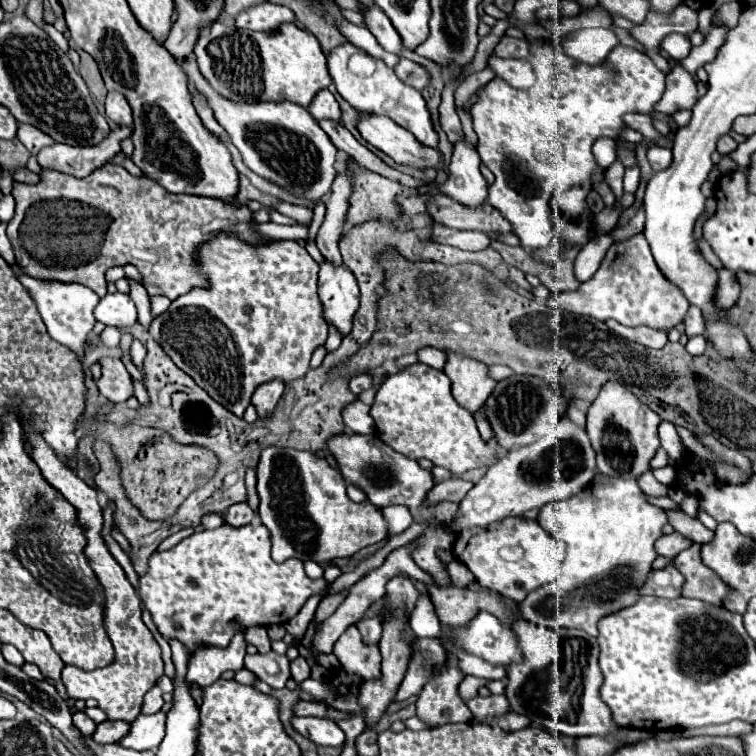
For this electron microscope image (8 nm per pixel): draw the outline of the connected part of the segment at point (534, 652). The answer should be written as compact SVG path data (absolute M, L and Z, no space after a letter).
M519 614L519 618L513 624L513 632L519 640L519 648L523 652L523 664L511 664L507 668L507 688L505 696L511 704L511 710L517 714L531 716L529 720L533 724L539 724L551 732L579 738L579 732L593 732L593 734L611 734L617 732L619 726L611 720L609 708L599 698L599 688L603 682L603 676L599 672L599 646L597 640L583 630L563 630L561 636L549 628L539 628L531 622L525 622Z

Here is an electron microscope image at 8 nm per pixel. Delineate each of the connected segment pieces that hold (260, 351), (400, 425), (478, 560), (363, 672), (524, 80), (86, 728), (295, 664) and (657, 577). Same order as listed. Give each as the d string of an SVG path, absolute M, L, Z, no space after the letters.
M217 236L199 248L199 266L207 274L211 288L195 288L153 318L149 334L169 358L189 374L213 400L225 406L235 416L243 418L251 404L251 394L267 380L283 380L285 384L303 378L309 370L311 354L325 344L327 324L317 296L317 262L307 250L293 240L279 240L269 246L249 246L233 236Z
M413 364L399 374L387 376L377 388L371 416L379 432L377 436L393 450L411 460L427 458L433 464L447 468L451 474L463 474L485 466L489 458L495 458L499 446L495 438L483 442L473 414L461 408L451 396L451 380L445 372L429 368L427 364Z
M505 518L487 528L469 528L461 532L453 544L457 560L461 560L479 580L479 586L491 588L513 602L523 602L525 596L553 582L563 564L563 548L535 520Z
M349 626L337 640L333 654L337 656L341 670L347 676L355 676L361 682L381 678L381 652L377 644L365 644L357 626Z
M497 56L489 58L489 66L495 70L495 74L513 88L531 88L535 84L535 72L527 60L503 60Z
M75 712L73 714L73 724L79 728L79 732L81 734L85 734L85 736L91 736L93 732L95 732L95 728L97 728L97 724L85 714L85 712Z
M299 656L290 662L290 677L293 678L298 684L310 676L310 666L307 659Z
M671 560L665 568L661 570L651 570L651 576L647 576L647 584L639 588L639 594L651 594L659 598L679 598L681 596L681 586L685 578L677 570L675 562Z

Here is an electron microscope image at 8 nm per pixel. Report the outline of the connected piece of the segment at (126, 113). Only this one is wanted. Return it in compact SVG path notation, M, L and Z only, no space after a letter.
M109 92L107 100L105 100L105 108L107 108L107 116L119 124L119 126L127 126L133 122L133 112L131 106L127 102L127 98L119 92Z

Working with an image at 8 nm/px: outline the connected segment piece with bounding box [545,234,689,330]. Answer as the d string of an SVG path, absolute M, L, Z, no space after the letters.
M643 234L633 236L625 242L615 242L601 268L595 276L583 282L575 292L559 292L551 294L545 302L547 306L557 306L559 310L567 310L573 314L591 316L597 320L617 320L623 326L651 326L651 328L673 328L675 324L683 322L689 302L685 296L675 288L657 268L651 248Z

